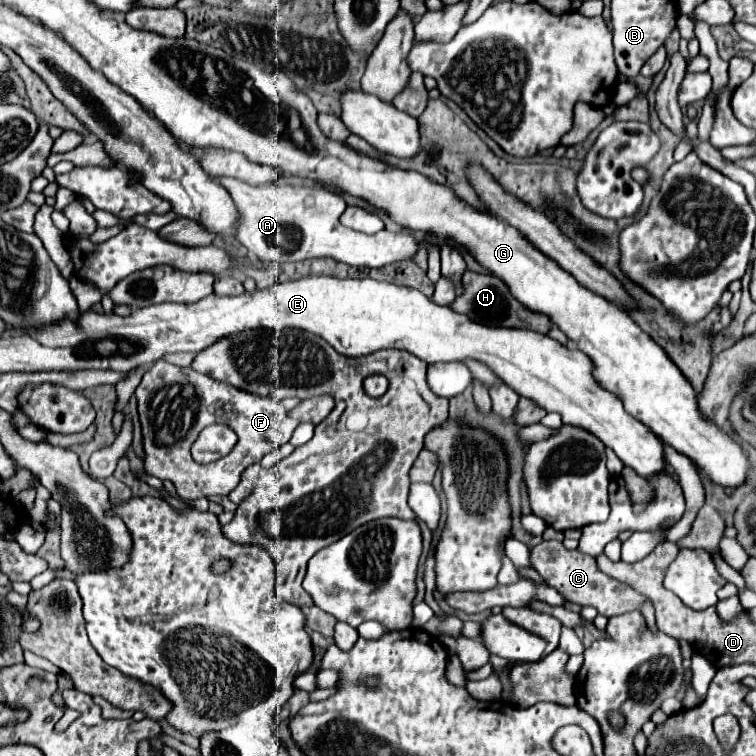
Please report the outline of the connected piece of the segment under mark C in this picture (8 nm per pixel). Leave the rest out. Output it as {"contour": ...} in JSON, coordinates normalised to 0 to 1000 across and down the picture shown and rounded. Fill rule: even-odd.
{"contour":[[[738,714],[714,717],[712,722],[706,722],[706,728],[701,730],[701,741],[704,741],[706,754],[717,765],[722,765],[722,772],[735,778],[741,786],[746,786],[751,791],[751,796],[759,796],[767,802],[786,802],[802,817],[844,807],[847,799],[854,794],[852,788],[841,786],[833,775],[794,757],[794,751],[788,749],[788,741],[783,735],[767,733],[765,728],[749,728],[743,722],[743,717],[738,717]]]}

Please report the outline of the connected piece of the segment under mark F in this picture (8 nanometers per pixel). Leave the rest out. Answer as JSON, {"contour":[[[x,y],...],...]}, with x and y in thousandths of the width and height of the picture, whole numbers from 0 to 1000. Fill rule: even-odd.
{"contour":[[[209,476],[190,492],[177,524],[183,529],[190,579],[190,622],[212,635],[225,635],[241,661],[283,653],[299,656],[317,638],[320,624],[331,614],[344,611],[352,601],[378,587],[397,561],[394,556],[384,556],[376,537],[360,524],[336,524],[254,487],[235,487],[217,476]],[[299,534],[304,537],[304,545],[296,545]],[[275,561],[304,563],[315,574],[315,587],[302,603],[270,616],[254,608],[251,590]]]}

